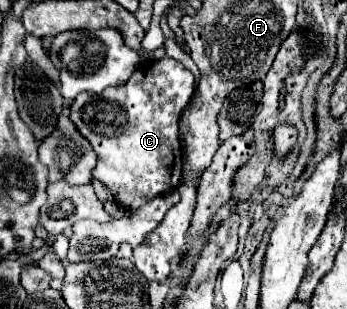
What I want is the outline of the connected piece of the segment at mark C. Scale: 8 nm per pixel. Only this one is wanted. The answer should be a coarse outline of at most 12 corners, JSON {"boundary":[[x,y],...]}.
{"boundary":[[163,57],[79,93],[93,177],[135,211],[181,181],[193,73]]}

